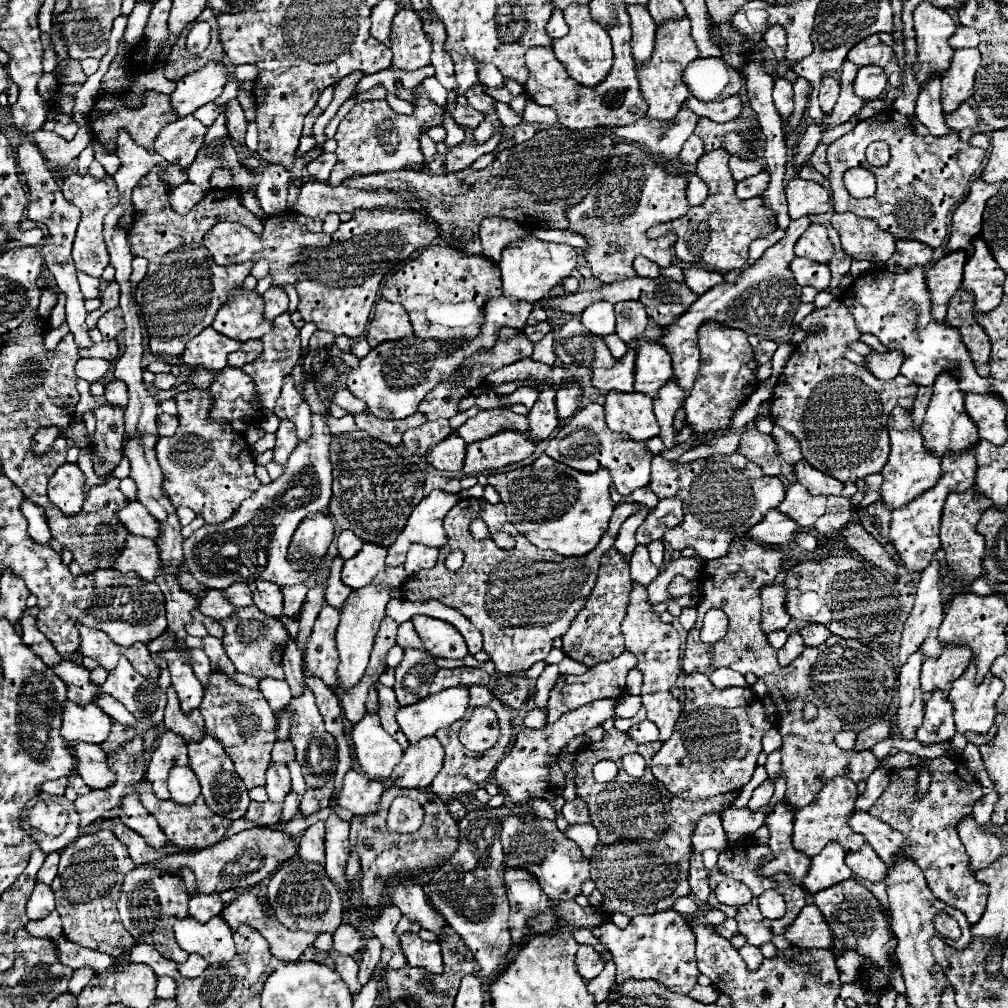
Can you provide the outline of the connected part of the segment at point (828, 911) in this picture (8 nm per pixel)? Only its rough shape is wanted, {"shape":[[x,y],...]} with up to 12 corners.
{"shape":[[854,878],[814,896],[842,950],[864,956],[860,986],[888,990],[896,936]]}

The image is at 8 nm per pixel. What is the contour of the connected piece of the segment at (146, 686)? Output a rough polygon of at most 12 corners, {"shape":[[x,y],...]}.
{"shape":[[124,656],[102,690],[136,718],[158,708],[158,682]]}

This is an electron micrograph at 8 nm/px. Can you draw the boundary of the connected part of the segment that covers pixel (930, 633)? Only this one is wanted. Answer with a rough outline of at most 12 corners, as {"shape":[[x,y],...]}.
{"shape":[[940,562],[922,572],[916,604],[902,628],[898,660],[916,650],[938,658],[944,618]]}

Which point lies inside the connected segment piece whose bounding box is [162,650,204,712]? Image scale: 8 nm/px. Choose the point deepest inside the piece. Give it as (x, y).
(190, 692)

